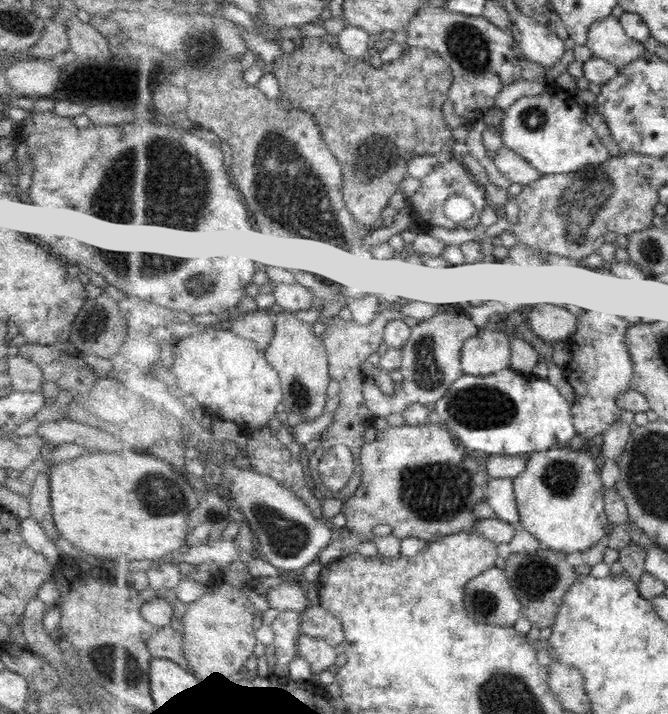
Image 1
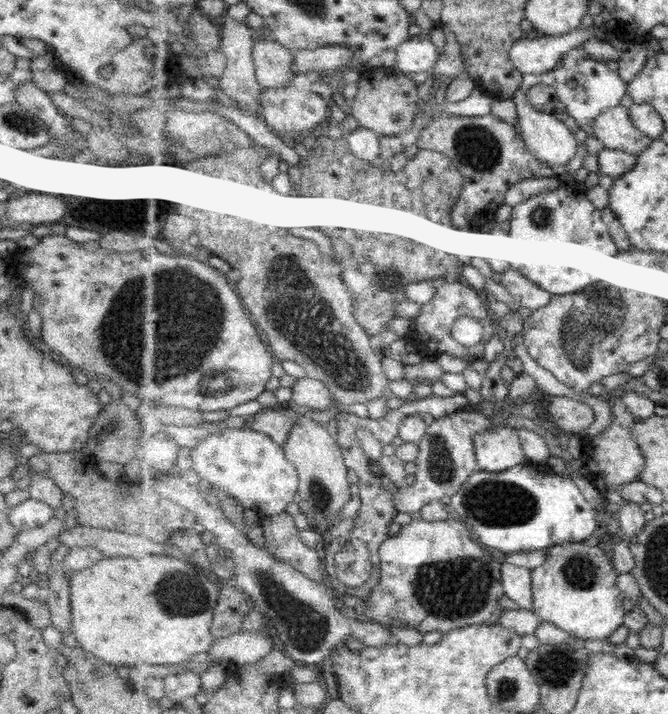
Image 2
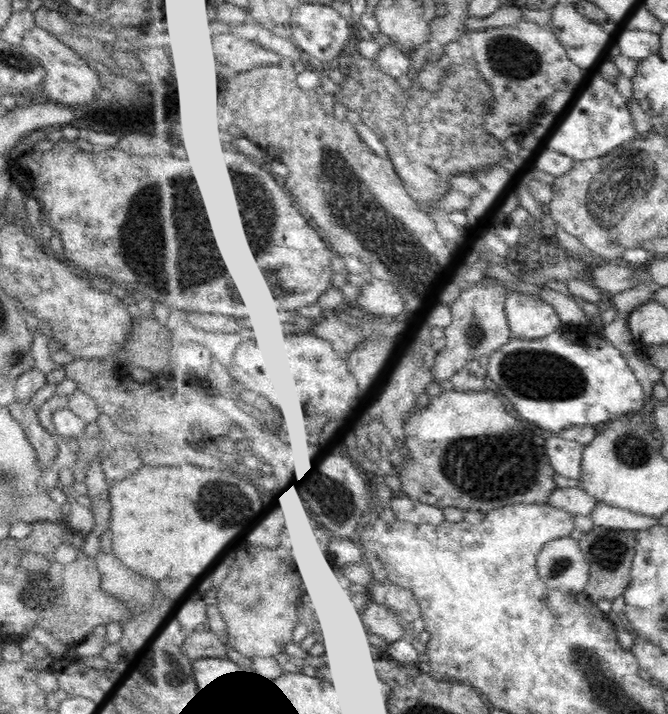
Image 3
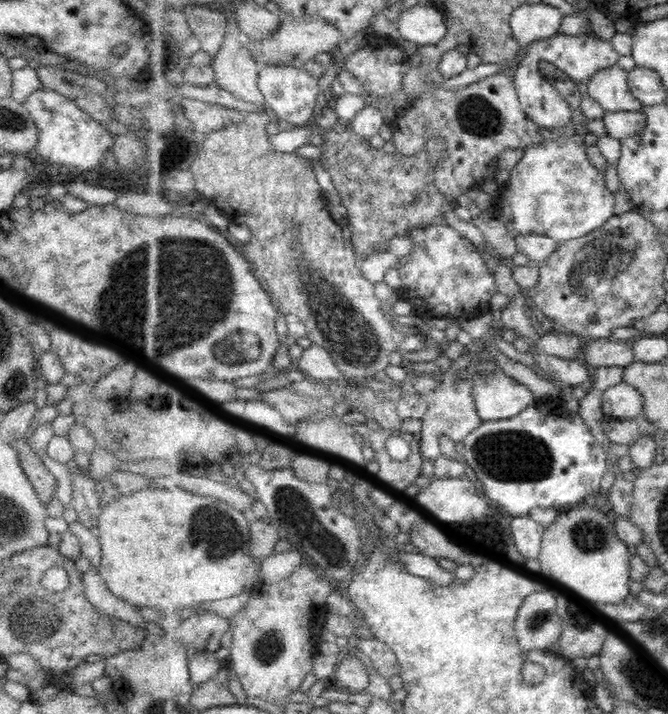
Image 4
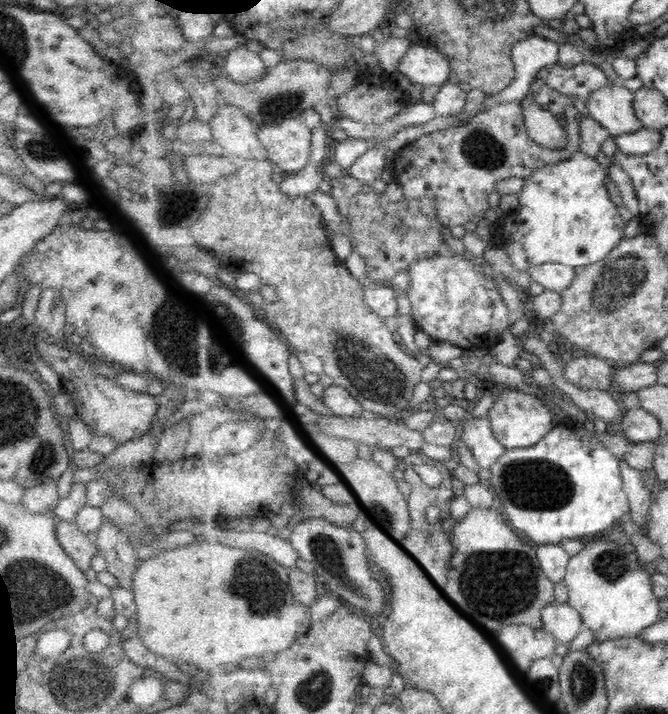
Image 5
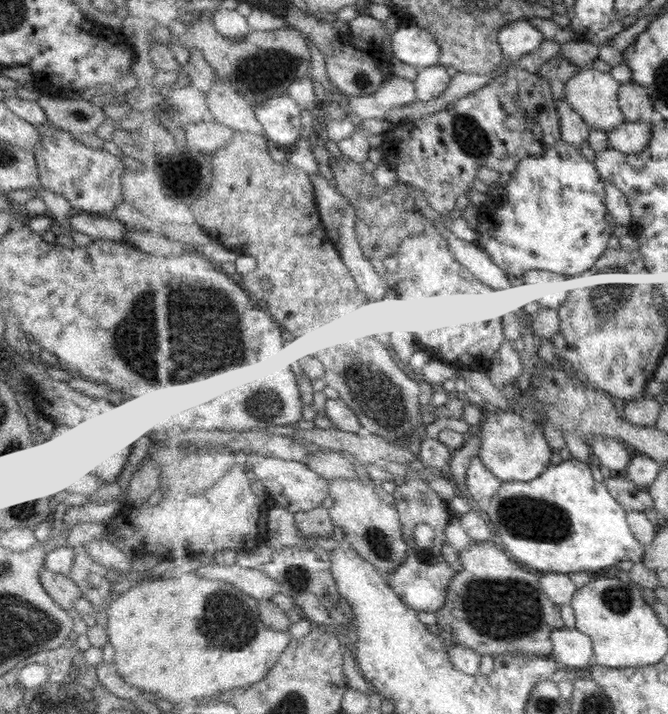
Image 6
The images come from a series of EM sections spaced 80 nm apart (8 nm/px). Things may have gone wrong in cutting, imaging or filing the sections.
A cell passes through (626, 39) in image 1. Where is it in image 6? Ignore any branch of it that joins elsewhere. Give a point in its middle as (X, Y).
(597, 97)

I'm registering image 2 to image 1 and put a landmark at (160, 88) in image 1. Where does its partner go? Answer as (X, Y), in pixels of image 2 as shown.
(168, 217)

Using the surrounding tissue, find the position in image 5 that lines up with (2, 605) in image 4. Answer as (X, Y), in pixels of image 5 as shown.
(42, 672)

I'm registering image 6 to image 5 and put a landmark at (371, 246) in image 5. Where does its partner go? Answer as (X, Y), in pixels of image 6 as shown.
(364, 227)

